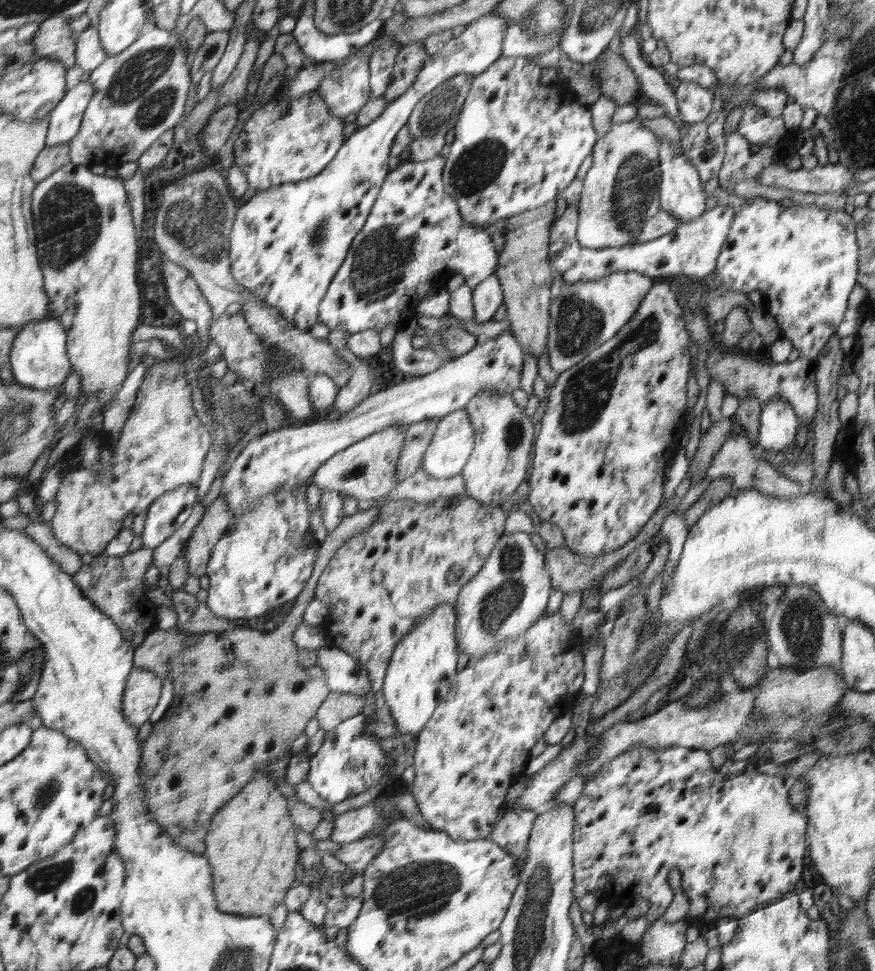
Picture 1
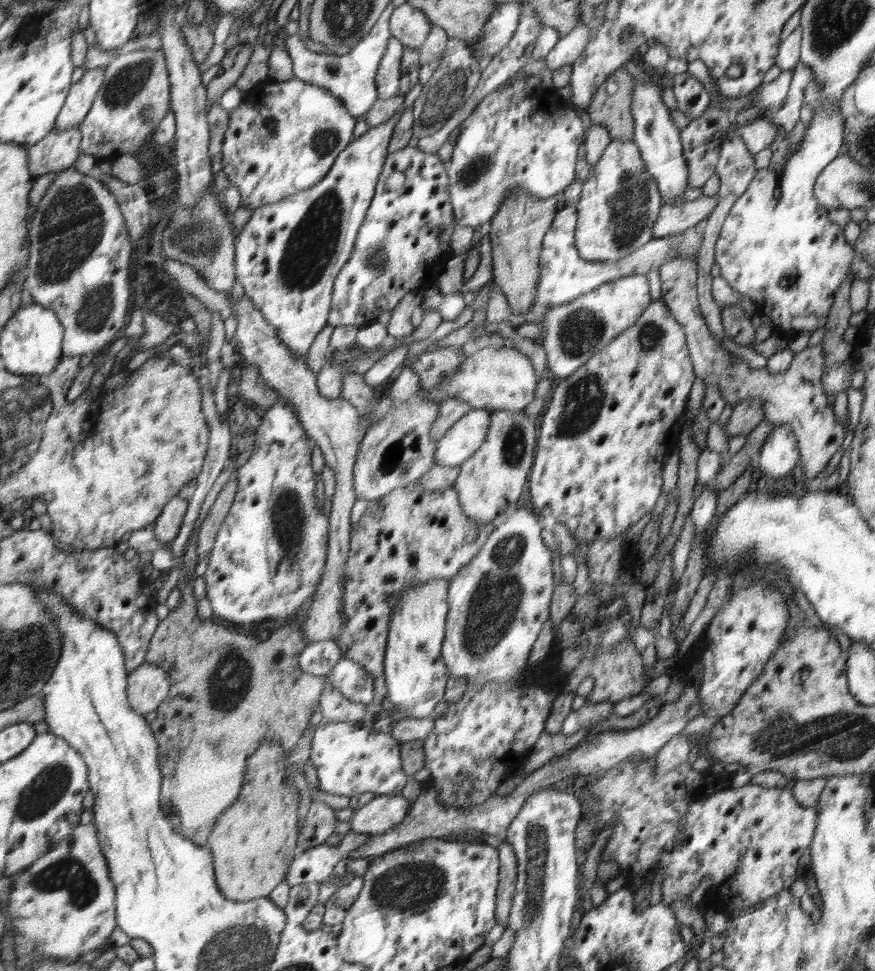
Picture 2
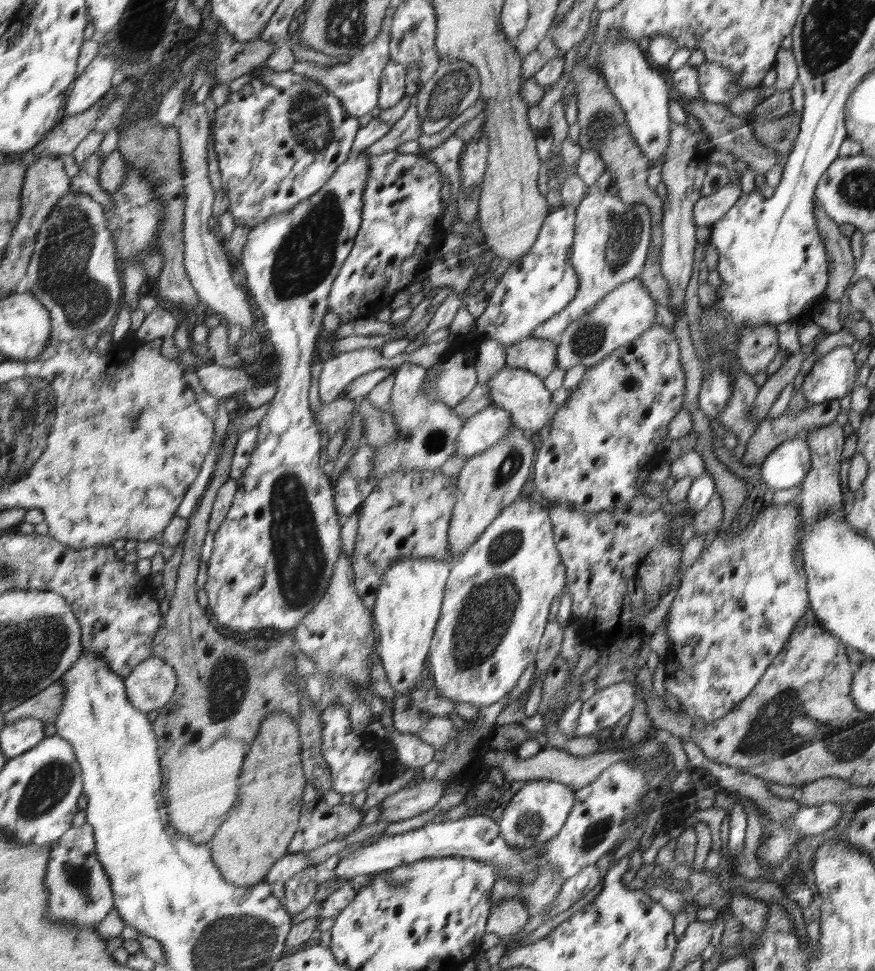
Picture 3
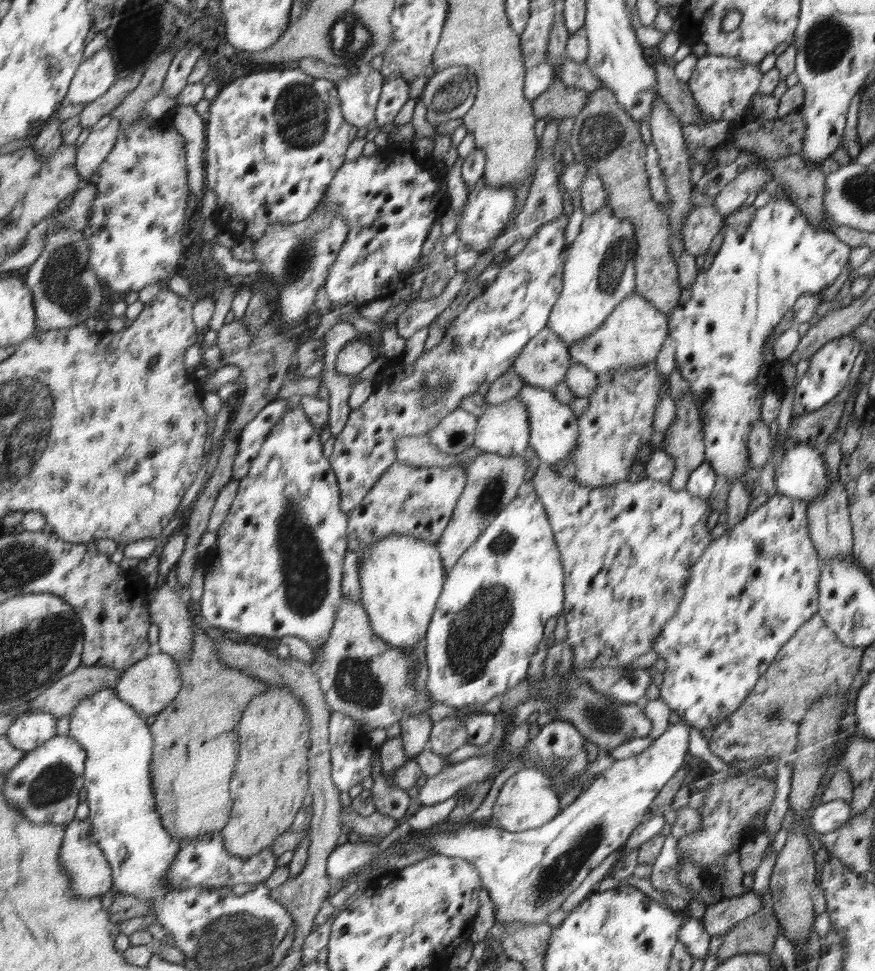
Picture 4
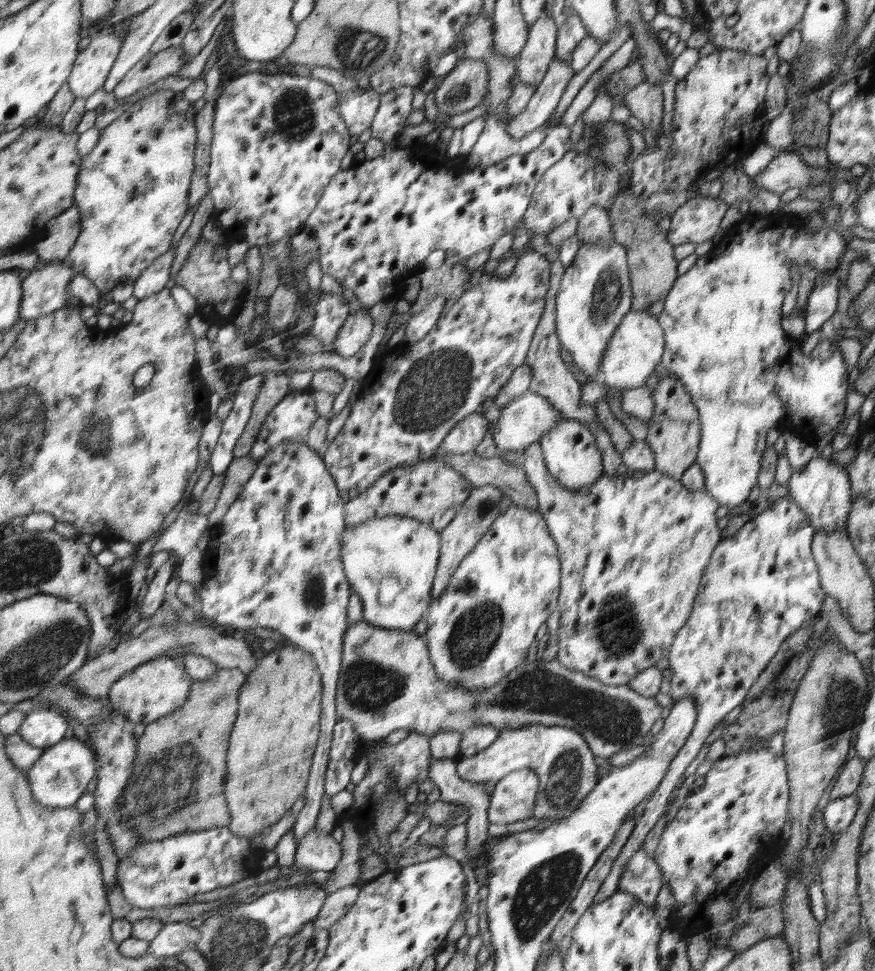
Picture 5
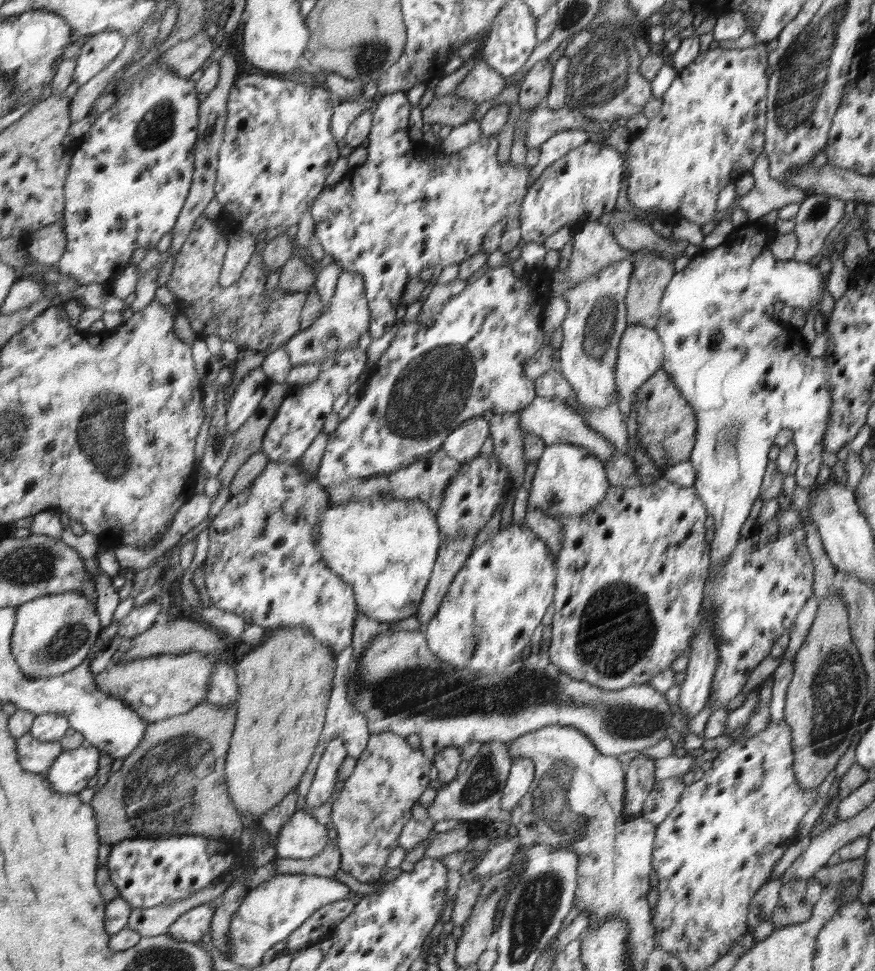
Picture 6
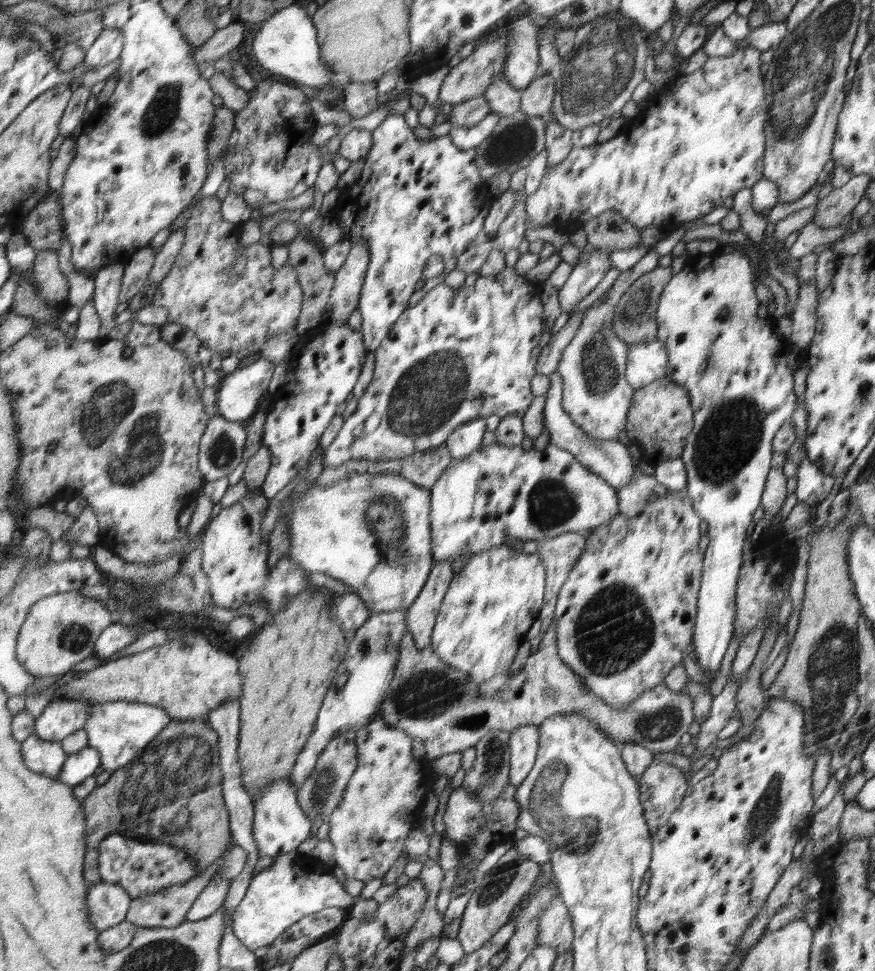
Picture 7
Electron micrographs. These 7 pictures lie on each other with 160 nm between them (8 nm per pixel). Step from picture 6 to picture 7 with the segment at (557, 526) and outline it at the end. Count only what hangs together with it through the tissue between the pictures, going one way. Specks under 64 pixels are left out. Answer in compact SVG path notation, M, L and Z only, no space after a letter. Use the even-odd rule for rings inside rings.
M589 531L566 532L538 542L537 552L546 565L545 607L541 620L552 618L558 593L576 561L583 555Z

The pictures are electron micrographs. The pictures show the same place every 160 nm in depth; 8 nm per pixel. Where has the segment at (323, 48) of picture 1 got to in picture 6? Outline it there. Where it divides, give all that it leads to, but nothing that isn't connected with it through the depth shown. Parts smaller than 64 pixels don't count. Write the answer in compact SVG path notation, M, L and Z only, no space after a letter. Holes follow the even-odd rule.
M406 91L382 97L373 112L367 159L352 166L340 182L327 186L311 207L315 235L323 251L338 261L343 270L363 276L372 341L384 336L395 325L396 308L400 306L404 286L422 270L438 264L440 250L446 250L454 264L469 259L481 248L484 235L492 226L500 220L508 222L518 218L524 196L530 188L528 176L531 166L527 163L517 166L511 161L500 165L496 159L498 143L494 136L469 144L453 155L416 156L408 138L410 103Z

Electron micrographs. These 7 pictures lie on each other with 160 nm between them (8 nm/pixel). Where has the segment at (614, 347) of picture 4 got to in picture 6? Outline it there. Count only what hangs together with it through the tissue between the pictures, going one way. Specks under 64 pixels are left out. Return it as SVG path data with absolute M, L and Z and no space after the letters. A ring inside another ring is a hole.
M630 324L630 328L625 329L620 345L620 354L617 356L616 381L618 394L618 409L624 420L628 420L633 395L648 378L656 373L662 361L661 336L656 329L648 329L644 324Z

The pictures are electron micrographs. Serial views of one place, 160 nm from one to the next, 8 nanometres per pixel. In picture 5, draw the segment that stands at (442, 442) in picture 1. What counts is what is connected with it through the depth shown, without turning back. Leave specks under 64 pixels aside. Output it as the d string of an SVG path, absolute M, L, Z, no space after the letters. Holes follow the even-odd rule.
M528 390L500 410L497 423L490 425L490 436L495 440L498 451L518 451L522 454L552 430L559 420L563 420L563 415L544 396Z

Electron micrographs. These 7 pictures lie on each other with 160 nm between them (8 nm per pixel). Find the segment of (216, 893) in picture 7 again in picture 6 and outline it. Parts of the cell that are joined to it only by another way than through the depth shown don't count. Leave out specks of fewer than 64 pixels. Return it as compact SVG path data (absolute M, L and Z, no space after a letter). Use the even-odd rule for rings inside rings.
M207 902L202 906L193 908L180 920L177 920L169 935L176 937L180 942L198 942L213 932L213 920L217 913L217 906L213 902Z

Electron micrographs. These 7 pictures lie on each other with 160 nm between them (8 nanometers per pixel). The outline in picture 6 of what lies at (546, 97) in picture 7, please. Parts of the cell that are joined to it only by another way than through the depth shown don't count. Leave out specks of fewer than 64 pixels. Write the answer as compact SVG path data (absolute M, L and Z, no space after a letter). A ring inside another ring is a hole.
M548 58L537 62L525 75L520 85L519 105L521 110L537 108L548 96L553 75L553 66Z

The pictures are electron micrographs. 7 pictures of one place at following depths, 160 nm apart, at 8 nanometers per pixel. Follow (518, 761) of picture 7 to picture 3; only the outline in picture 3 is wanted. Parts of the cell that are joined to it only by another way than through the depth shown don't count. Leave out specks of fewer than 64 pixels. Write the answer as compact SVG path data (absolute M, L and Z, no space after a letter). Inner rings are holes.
M550 779L526 781L504 808L502 820L497 824L498 832L506 844L520 850L526 863L530 863L536 856L544 856L546 844L561 834L573 812L575 800L576 793L566 784Z

